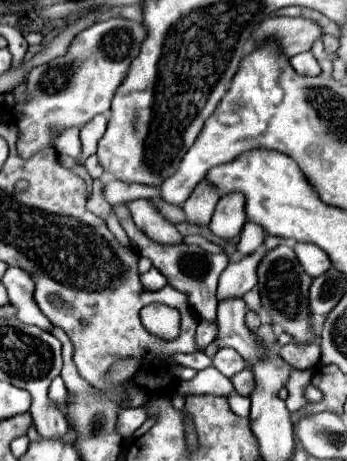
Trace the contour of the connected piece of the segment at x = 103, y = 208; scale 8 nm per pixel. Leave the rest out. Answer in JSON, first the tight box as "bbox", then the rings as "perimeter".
{"bbox":[87,180,111,218],"perimeter":[[[93,180],[93,194],[91,194],[91,198],[89,198],[89,202],[87,202],[87,208],[93,212],[93,214],[97,214],[97,216],[101,216],[101,218],[107,218],[107,214],[109,214],[109,210],[111,210],[111,204],[105,200],[105,196],[103,196],[103,182],[101,180]]]}

